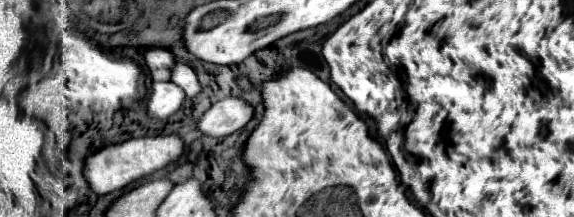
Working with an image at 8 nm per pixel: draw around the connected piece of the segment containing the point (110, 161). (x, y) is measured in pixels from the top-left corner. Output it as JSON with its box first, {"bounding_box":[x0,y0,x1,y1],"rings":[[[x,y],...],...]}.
{"bounding_box":[84,134,184,194],"rings":[[[176,134],[132,138],[132,140],[126,140],[120,144],[106,146],[106,148],[94,152],[92,156],[88,156],[84,176],[96,194],[110,194],[110,192],[116,192],[116,190],[122,190],[122,188],[134,184],[136,180],[140,180],[144,176],[150,176],[150,174],[162,170],[170,162],[176,162],[182,156],[182,152],[184,152],[184,140]]]}

